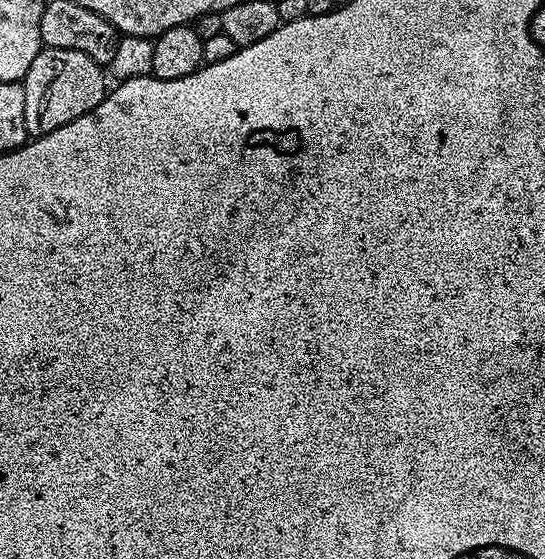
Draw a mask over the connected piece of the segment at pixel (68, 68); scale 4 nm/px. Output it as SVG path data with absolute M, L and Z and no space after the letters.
M53 47L40 50L22 80L26 97L24 120L29 136L54 133L54 129L78 121L82 113L90 113L90 109L98 106L110 90L109 84L104 84L104 75L106 79L105 68L86 57L86 53Z

